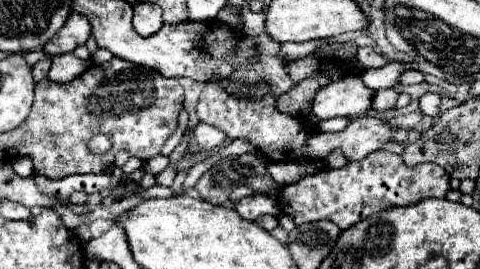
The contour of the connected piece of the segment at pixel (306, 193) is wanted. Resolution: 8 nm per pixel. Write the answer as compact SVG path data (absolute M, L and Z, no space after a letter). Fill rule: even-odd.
M387 150L369 154L359 164L345 164L339 170L323 170L307 176L295 184L283 186L279 192L279 206L285 214L293 216L295 224L331 220L341 230L351 224L393 206L411 206L427 198L445 198L449 190L449 176L437 164L425 162L407 166L401 156Z

